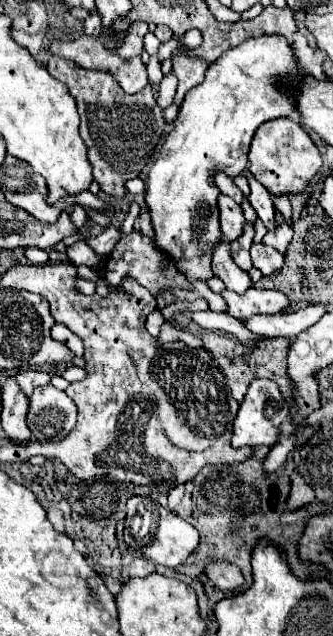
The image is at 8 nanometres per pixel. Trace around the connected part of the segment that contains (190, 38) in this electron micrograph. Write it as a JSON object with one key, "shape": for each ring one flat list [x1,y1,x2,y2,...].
{"shape":[[197,29,187,31,183,37,177,37,177,35,175,35,175,39,177,39,179,43,183,43,185,47,189,47,191,50,195,49,195,47,199,47,202,43,202,35]]}

